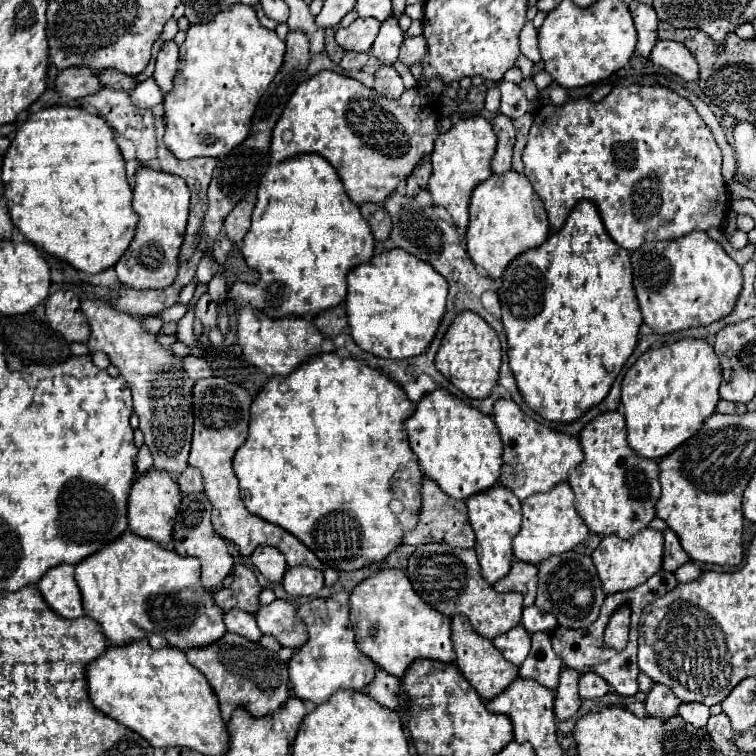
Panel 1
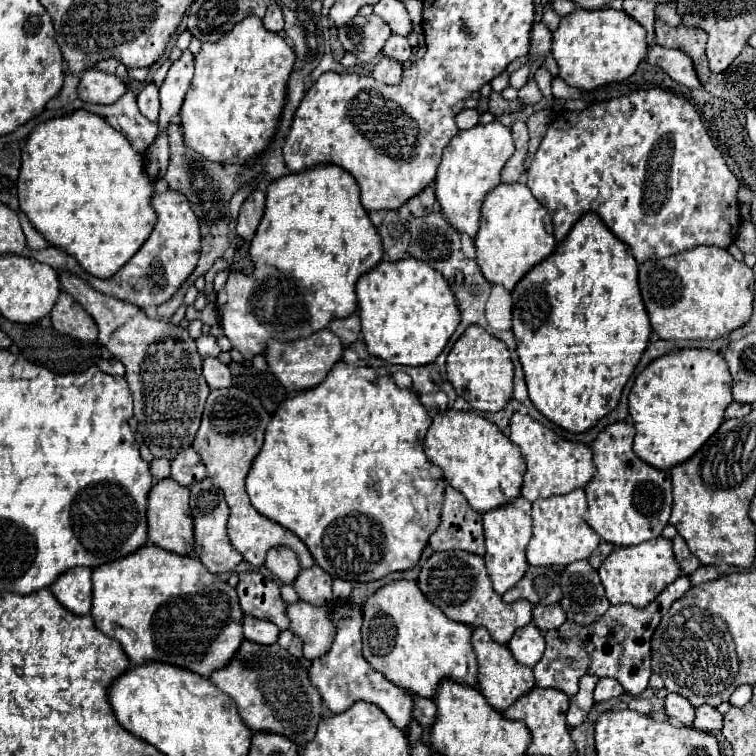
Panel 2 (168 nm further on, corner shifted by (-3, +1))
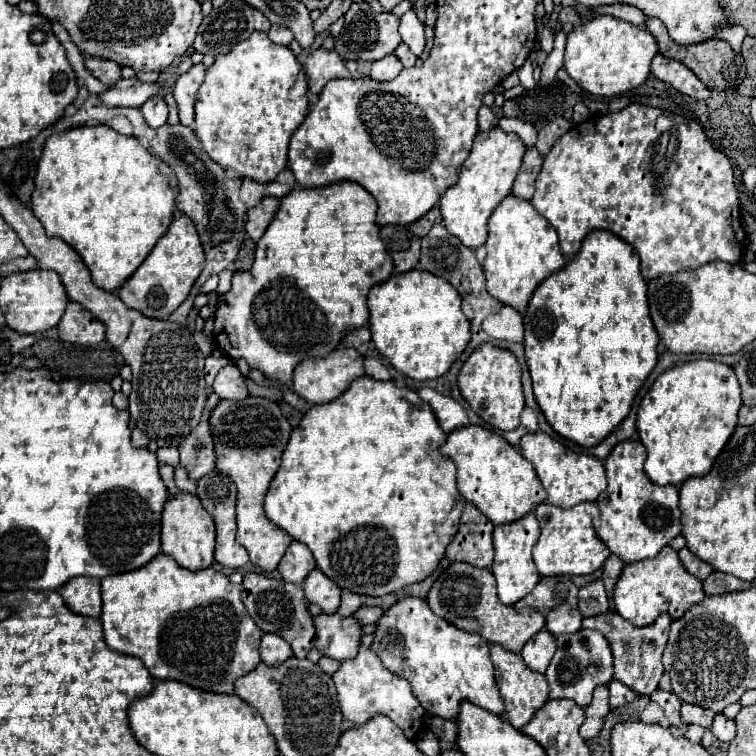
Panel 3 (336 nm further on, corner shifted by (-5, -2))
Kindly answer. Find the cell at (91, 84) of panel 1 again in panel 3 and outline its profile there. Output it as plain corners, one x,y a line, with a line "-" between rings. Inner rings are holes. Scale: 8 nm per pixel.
121,79
109,91
101,93
107,107
141,107
161,91
161,83
143,83
139,79

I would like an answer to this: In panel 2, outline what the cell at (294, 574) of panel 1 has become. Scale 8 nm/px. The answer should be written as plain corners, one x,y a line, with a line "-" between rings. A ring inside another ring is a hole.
317,564
311,568
303,568
299,576
293,582
293,588
297,590
299,598
313,604
313,606
323,606
331,600
331,582
333,578
323,572

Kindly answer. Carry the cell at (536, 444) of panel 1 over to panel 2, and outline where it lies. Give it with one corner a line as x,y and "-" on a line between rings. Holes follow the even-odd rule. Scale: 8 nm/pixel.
513,412
509,428
507,428
507,436
513,444
517,444
521,448
521,454
525,458
527,470
523,476
521,496
527,498
529,502
535,502
537,498
567,494
575,488
585,488
585,484
595,474
595,470
593,470
595,466
591,460
593,454
591,454
591,448
587,444
561,438
555,430
533,420
529,414

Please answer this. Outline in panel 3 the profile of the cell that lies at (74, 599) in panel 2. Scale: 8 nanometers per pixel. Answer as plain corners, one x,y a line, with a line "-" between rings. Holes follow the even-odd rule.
73,577
59,589
67,607
77,615
101,617
101,581
93,577

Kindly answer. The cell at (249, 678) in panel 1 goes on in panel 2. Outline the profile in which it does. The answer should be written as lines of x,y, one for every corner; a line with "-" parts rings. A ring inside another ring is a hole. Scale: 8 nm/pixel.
243,640
231,662
211,672
209,680
237,704
241,720
251,730
289,736
299,744
299,750
303,750
303,744
315,736
317,722
321,720
319,692
311,686
311,682
307,682
307,670
301,668
299,660
279,644
265,646

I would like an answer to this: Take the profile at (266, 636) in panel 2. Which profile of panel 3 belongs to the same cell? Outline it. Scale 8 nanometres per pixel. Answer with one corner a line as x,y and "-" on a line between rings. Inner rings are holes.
269,633
263,635
263,639
261,639
261,659
263,659
265,665
277,667
291,657
293,657
293,651
291,651
289,643
285,643
285,639
281,639
279,635
269,635

